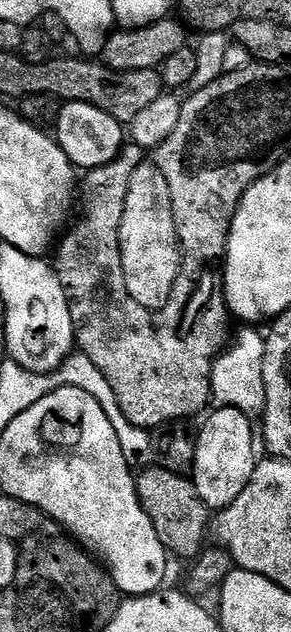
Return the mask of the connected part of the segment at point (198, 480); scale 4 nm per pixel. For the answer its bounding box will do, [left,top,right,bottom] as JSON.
[192,407,256,511]

